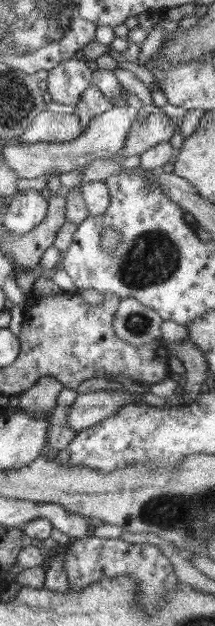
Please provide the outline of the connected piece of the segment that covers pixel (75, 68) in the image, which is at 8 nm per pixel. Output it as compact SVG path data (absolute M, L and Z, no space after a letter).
M72 58L49 70L46 89L52 101L74 106L91 85L92 68L86 58Z

